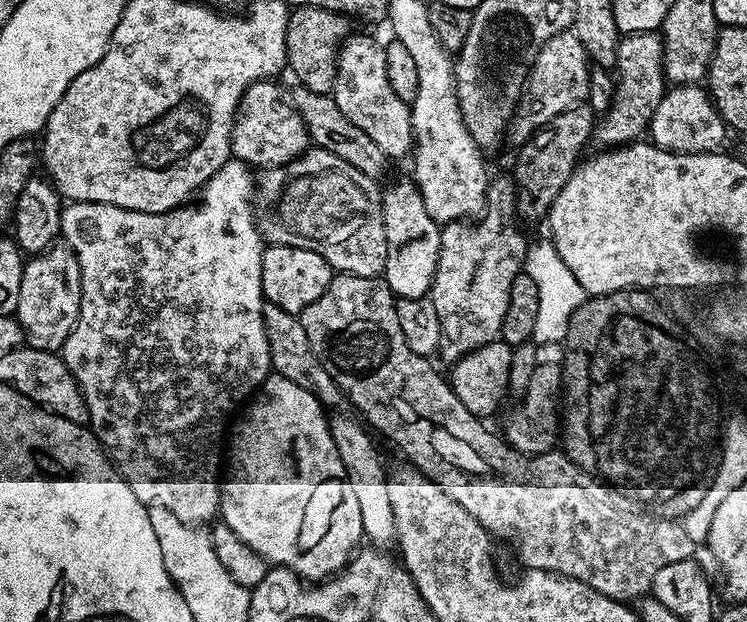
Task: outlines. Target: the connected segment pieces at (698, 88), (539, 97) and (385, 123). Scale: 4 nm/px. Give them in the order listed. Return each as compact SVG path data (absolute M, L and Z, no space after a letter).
M700 84L672 86L664 93L652 115L650 140L667 152L714 152L721 147L726 125L707 87Z
M575 31L560 32L550 38L540 48L528 73L528 83L512 117L511 139L513 136L516 142L530 140L543 124L549 124L558 114L581 107L588 99L591 77L589 54Z
M349 35L340 45L340 54L336 61L336 81L330 95L336 100L338 110L363 130L390 158L404 156L413 151L412 109L409 101L394 94L390 78L386 78L386 54L384 44L372 36Z

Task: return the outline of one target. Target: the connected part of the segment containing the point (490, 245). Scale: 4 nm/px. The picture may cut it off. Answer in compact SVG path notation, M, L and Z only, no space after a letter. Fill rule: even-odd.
M511 175L500 176L497 180L495 177L489 183L486 207L475 222L453 222L441 227L438 266L430 293L440 327L439 359L448 360L447 362L461 360L474 349L486 346L499 337L502 318L506 318L506 306L510 302L510 286L514 278L521 275L530 243L529 237L524 237L519 227L521 228L516 214L516 185Z

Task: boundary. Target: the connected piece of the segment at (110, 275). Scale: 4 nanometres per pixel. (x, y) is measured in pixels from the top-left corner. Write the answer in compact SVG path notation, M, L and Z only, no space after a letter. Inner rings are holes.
M229 158L208 179L195 202L176 208L173 212L139 212L113 204L68 202L63 205L60 214L63 243L75 252L80 263L80 317L76 319L74 330L66 338L62 359L84 396L90 430L96 435L96 441L104 449L112 467L128 483L130 490L138 494L143 504L166 506L166 510L170 510L174 518L189 526L204 526L217 519L220 511L220 452L222 456L220 435L223 432L225 435L234 413L263 385L272 372L270 346L264 325L266 301L260 277L266 244L260 238L260 231L256 229L252 172L253 169L241 160Z

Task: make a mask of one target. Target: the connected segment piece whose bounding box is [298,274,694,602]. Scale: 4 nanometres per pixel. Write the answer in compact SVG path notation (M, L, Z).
M336 274L326 291L298 315L306 338L310 338L310 350L326 374L334 378L346 400L361 412L363 423L393 440L408 455L411 467L442 486L493 537L509 536L516 540L516 552L528 570L569 576L611 600L636 602L651 593L654 574L662 566L693 559L694 545L683 523L652 515L623 492L579 468L563 451L525 454L488 432L484 425L487 423L466 410L458 402L451 383L432 369L433 361L414 354L406 346L402 326L398 326L396 301L383 279Z

